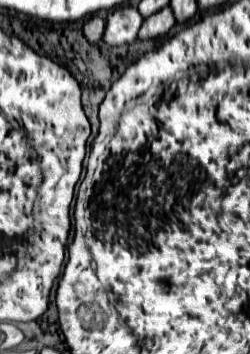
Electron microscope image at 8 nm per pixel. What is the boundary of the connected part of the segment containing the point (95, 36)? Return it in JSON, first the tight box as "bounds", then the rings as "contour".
{"bounds":[84,16,106,42],"contour":[[[92,16],[86,24],[84,24],[84,36],[90,42],[100,42],[104,36],[104,28],[106,28],[106,20],[100,16]]]}

